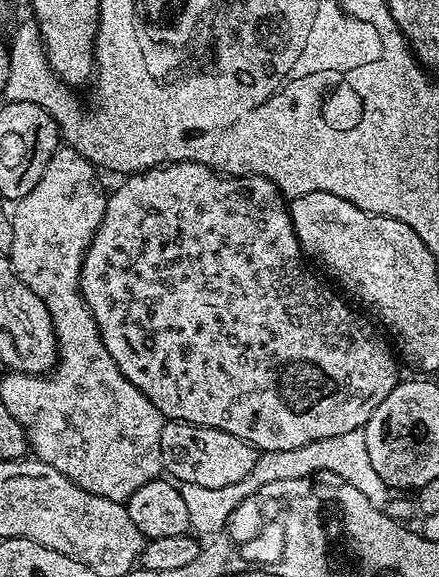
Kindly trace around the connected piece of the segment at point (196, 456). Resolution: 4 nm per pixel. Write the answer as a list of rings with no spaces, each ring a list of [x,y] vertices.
[[[174,420],[164,421],[161,428],[163,468],[179,484],[201,484],[201,488],[225,488],[225,484],[237,484],[237,480],[245,480],[245,476],[253,472],[256,457],[255,447],[217,428],[191,426]]]

